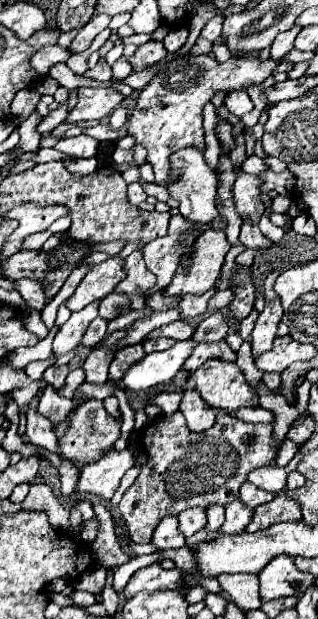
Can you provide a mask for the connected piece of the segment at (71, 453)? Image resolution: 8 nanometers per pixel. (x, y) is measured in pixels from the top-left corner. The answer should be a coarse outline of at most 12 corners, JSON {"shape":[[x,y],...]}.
{"shape":[[103,402],[73,410],[59,440],[67,460],[93,464],[115,446],[122,417]]}

